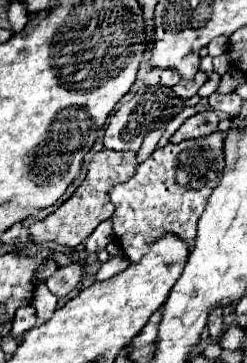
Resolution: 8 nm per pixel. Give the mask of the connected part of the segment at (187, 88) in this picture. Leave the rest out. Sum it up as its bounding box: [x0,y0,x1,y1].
[173,70,205,100]

